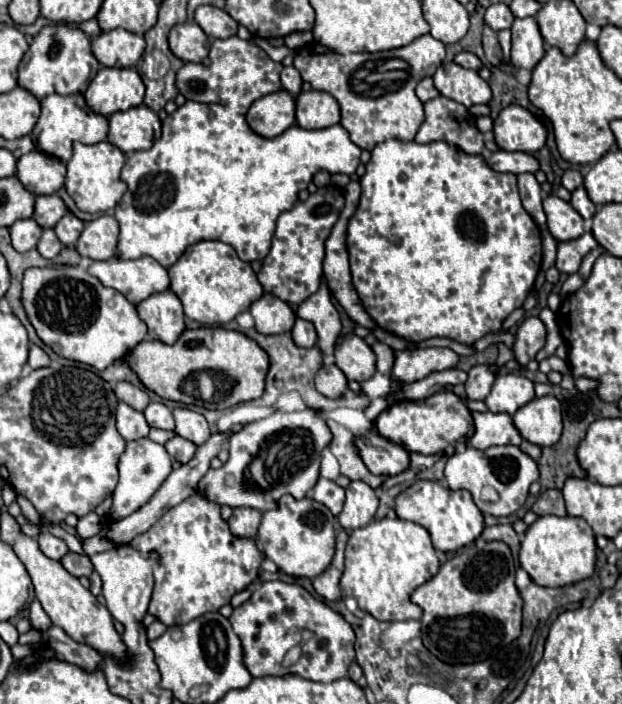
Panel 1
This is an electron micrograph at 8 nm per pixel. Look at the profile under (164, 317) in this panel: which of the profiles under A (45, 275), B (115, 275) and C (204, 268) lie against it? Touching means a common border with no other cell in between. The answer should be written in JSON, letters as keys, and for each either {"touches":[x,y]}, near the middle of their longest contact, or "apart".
{"A":{"touches":[142,320]},"B":{"touches":[151,294]},"C":{"touches":[179,300]}}

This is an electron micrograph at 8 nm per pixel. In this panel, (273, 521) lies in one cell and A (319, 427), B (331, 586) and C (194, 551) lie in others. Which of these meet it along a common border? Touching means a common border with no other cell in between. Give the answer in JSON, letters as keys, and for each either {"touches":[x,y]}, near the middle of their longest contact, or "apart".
{"A":{"touches":[282,496]},"B":{"touches":[331,559]},"C":{"touches":[259,547]}}

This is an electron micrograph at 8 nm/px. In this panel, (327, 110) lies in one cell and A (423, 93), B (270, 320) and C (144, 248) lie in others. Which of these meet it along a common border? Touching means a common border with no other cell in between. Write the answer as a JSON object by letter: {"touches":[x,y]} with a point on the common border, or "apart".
{"A":"apart","B":"apart","C":{"touches":[316,128]}}

